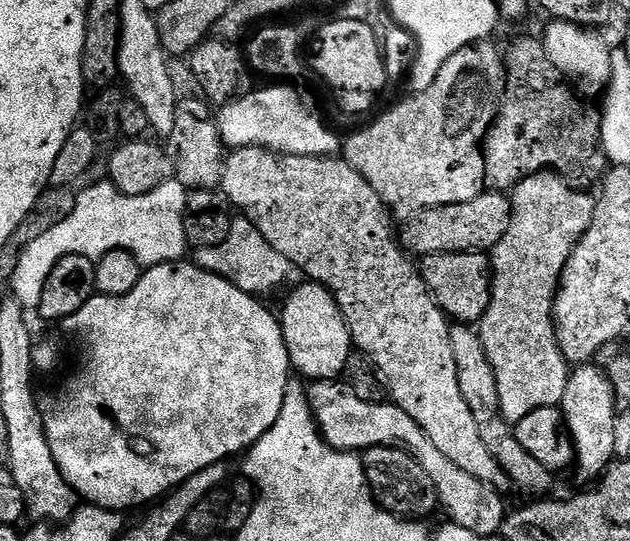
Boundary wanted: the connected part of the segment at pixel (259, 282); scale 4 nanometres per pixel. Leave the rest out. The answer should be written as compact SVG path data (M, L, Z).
M242 215L232 220L229 235L225 235L225 243L217 243L217 247L194 250L193 261L205 271L224 277L241 291L252 295L264 295L263 293L269 292L270 289L277 288L282 283L283 276L293 269L291 262L285 259L285 255L281 255L277 247L270 245L265 235L257 231L253 222Z

